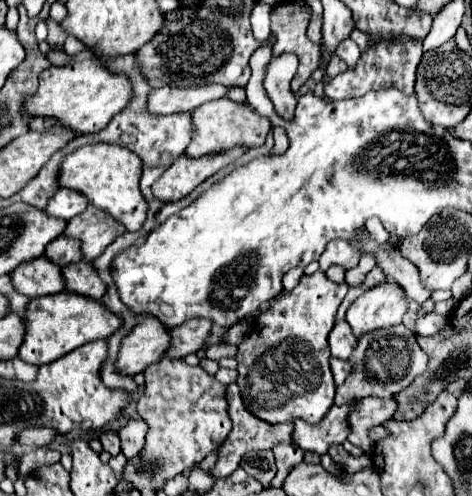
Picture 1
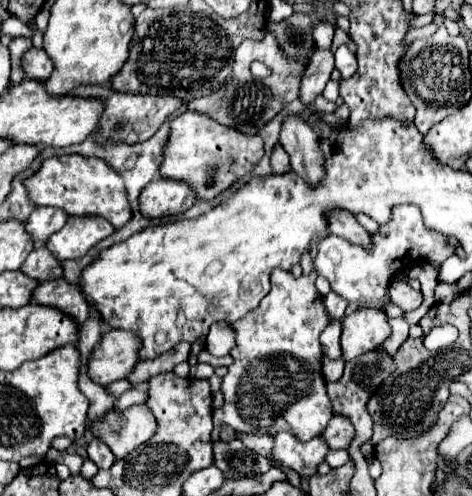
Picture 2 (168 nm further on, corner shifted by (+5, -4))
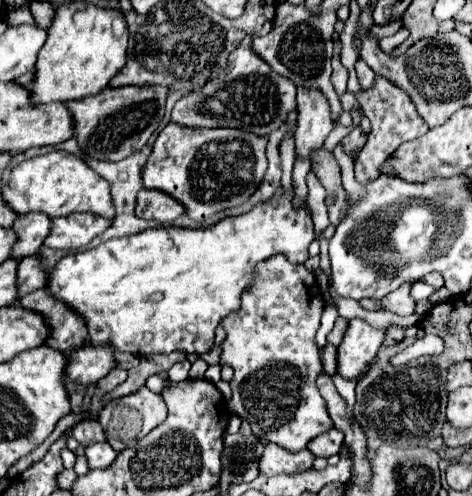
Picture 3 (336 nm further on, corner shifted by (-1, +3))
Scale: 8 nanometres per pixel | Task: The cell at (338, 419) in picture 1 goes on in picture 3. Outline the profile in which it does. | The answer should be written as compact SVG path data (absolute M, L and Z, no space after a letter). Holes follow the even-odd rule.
M266 444L262 456L260 456L260 464L258 470L266 476L278 476L278 474L296 474L296 472L304 472L310 470L314 462L314 456L310 450L300 450L296 454L286 452L284 448L276 446L276 444Z

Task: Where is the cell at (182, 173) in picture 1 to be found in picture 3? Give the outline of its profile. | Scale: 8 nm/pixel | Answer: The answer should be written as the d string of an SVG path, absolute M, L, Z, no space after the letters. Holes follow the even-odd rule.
M140 190L136 196L136 216L146 220L158 220L162 224L170 224L174 218L184 214L184 206L170 198L164 192L156 190Z

